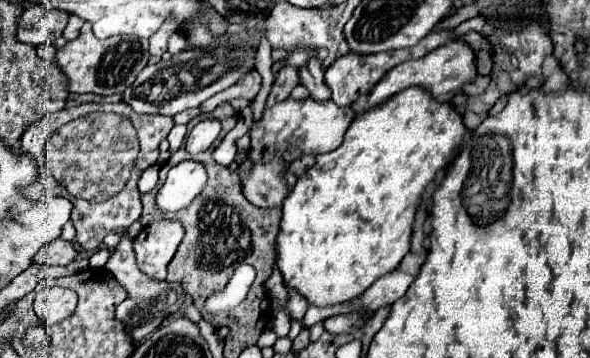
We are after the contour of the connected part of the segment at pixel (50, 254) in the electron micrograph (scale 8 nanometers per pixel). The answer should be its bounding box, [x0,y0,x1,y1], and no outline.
[33,238,77,266]

